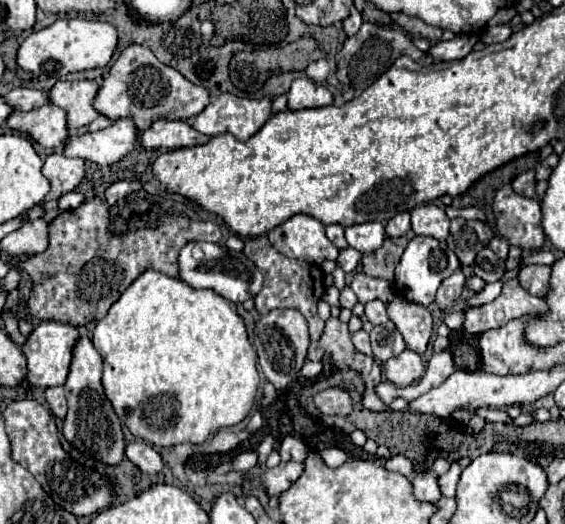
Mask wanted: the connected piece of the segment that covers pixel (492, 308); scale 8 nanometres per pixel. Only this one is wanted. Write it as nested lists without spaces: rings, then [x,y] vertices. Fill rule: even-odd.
[[[507,279],[503,283],[501,295],[495,301],[467,311],[465,329],[469,333],[483,333],[487,329],[501,327],[515,317],[539,315],[547,311],[549,307],[545,305],[545,299],[529,295],[517,279]]]

